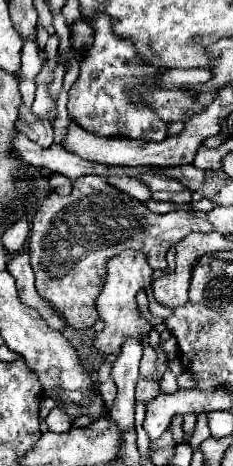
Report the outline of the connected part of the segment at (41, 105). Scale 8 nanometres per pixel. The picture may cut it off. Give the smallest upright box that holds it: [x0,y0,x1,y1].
[32,85,56,123]

